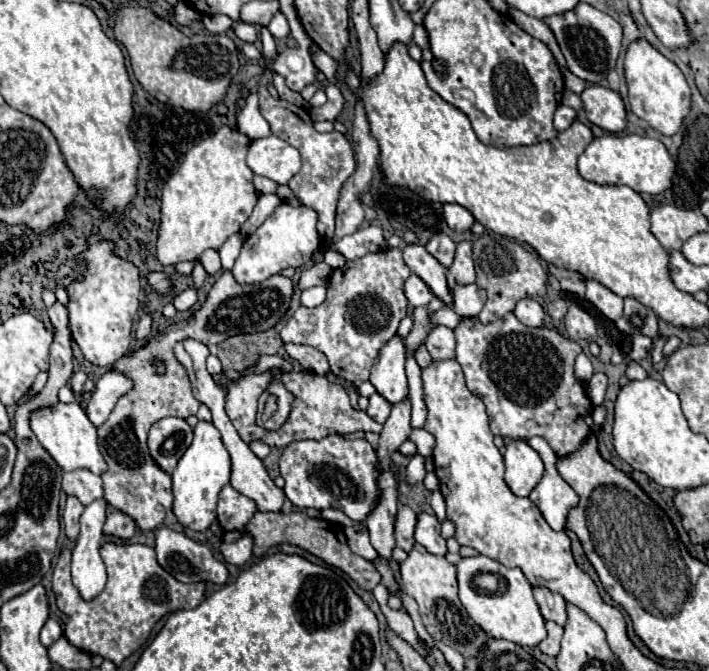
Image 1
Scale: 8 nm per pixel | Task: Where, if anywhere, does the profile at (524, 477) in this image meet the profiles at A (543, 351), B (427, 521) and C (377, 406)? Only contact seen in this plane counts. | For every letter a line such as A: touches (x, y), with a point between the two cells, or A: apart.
A: touches (516, 439)
B: apart
C: apart

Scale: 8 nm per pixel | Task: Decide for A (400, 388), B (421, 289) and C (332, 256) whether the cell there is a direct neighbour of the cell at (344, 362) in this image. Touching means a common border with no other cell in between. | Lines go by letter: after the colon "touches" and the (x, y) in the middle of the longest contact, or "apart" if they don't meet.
A: touches (377, 354)
B: touches (404, 291)
C: touches (341, 266)

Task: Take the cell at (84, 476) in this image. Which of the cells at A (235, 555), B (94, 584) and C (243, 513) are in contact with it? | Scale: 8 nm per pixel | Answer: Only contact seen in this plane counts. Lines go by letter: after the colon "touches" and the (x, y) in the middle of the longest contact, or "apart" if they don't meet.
A: apart
B: touches (93, 500)
C: apart

